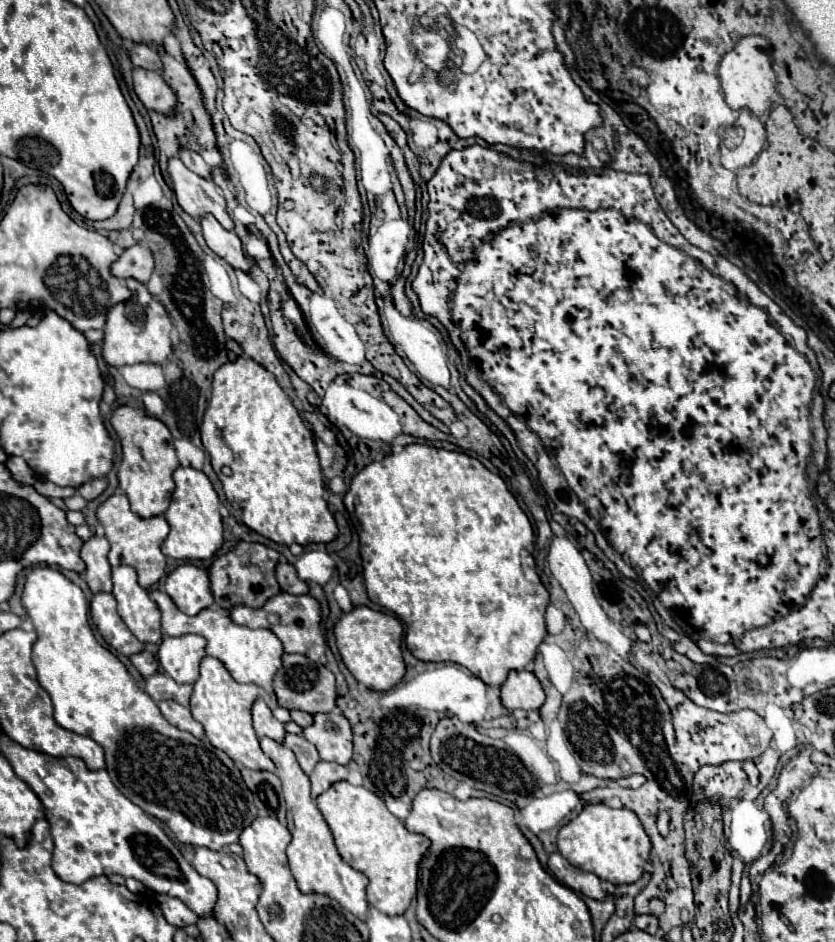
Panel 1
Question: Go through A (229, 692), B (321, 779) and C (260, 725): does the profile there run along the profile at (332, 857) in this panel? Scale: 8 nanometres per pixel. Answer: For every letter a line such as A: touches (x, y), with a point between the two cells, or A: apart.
A: touches (266, 755)
B: touches (310, 787)
C: touches (271, 739)

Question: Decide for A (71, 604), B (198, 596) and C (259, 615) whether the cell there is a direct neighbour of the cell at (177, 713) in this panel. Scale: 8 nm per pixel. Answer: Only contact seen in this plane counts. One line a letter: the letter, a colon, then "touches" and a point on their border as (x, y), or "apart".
A: touches (175, 725)
B: apart
C: apart

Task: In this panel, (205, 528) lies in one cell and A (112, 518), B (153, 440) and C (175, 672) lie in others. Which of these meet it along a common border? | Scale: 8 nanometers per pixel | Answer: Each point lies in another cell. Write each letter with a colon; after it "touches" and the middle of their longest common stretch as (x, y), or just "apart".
A: touches (165, 538)
B: touches (173, 489)
C: apart

